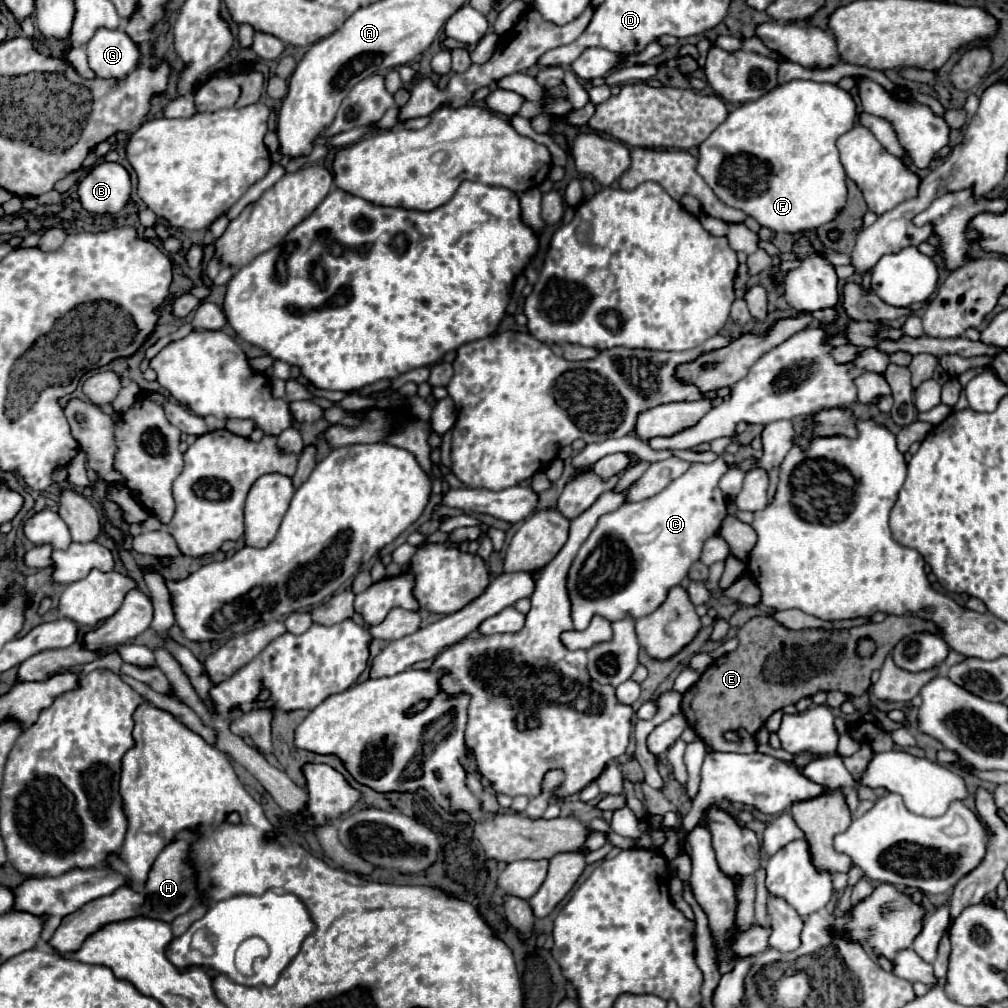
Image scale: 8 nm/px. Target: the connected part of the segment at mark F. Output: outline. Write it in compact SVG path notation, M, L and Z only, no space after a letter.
M784 83L756 101L736 107L728 119L714 129L714 133L700 145L698 173L720 197L720 201L742 209L762 227L794 235L816 229L836 219L846 203L846 173L840 163L836 139L854 127L856 115L852 95L840 89L836 83Z

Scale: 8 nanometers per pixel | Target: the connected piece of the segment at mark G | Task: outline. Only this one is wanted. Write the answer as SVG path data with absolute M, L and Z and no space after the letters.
M100 29L86 45L90 69L104 79L120 79L136 69L140 47L122 29Z

